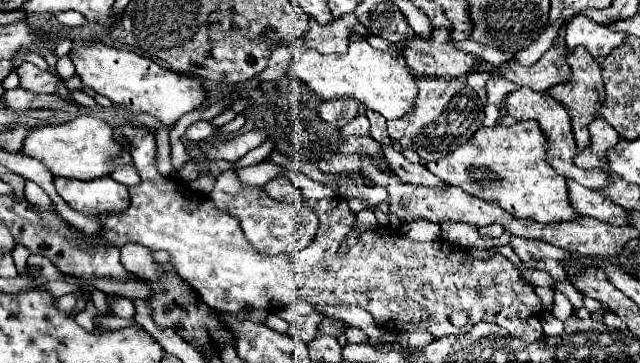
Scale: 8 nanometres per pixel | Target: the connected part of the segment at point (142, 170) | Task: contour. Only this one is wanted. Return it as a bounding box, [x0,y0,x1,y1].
[95,124,544,344]

